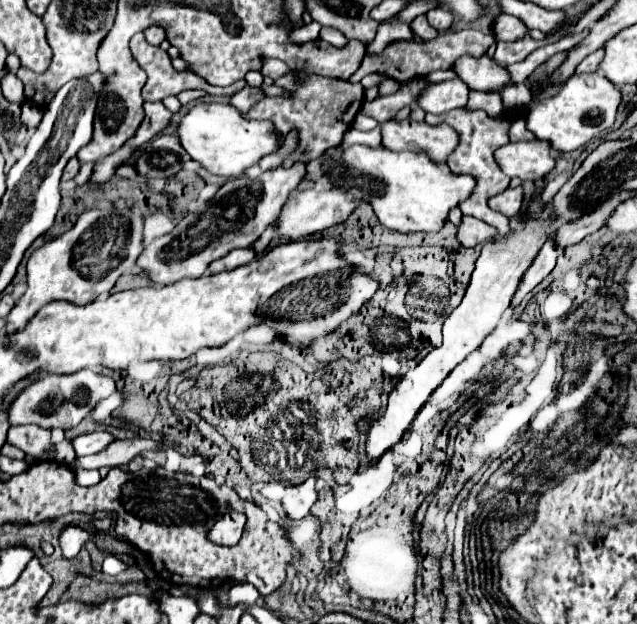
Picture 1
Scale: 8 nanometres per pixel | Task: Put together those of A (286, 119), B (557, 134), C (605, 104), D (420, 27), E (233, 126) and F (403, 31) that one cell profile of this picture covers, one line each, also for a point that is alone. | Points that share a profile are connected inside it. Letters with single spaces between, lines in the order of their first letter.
A
B C
D
E
F

